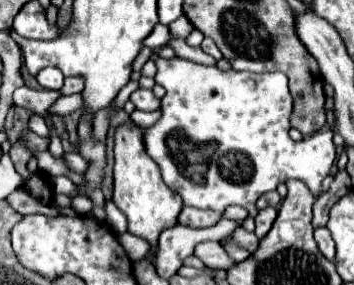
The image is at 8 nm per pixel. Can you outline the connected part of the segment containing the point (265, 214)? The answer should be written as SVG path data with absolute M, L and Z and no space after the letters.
M265 208L255 216L255 234L257 234L257 238L263 238L271 230L275 218L277 218L275 208Z

